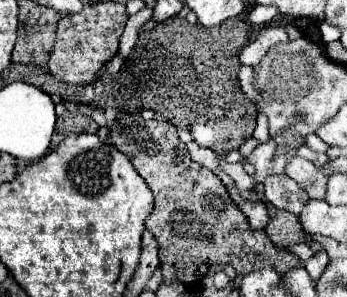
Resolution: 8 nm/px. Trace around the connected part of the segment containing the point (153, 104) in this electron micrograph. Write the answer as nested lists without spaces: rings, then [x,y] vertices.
[[[172,17],[164,23],[158,23],[152,31],[140,33],[136,47],[124,61],[124,67],[120,73],[112,77],[104,75],[100,81],[92,85],[94,87],[92,107],[150,109],[156,113],[158,119],[166,119],[174,127],[190,131],[192,139],[198,145],[214,149],[216,155],[224,159],[228,151],[238,149],[256,129],[258,111],[254,103],[242,93],[238,83],[238,71],[242,67],[240,51],[246,47],[248,41],[252,41],[252,35],[254,33],[246,17],[228,19],[220,27],[202,27],[200,23],[190,25],[186,19],[180,19],[180,17]]]

